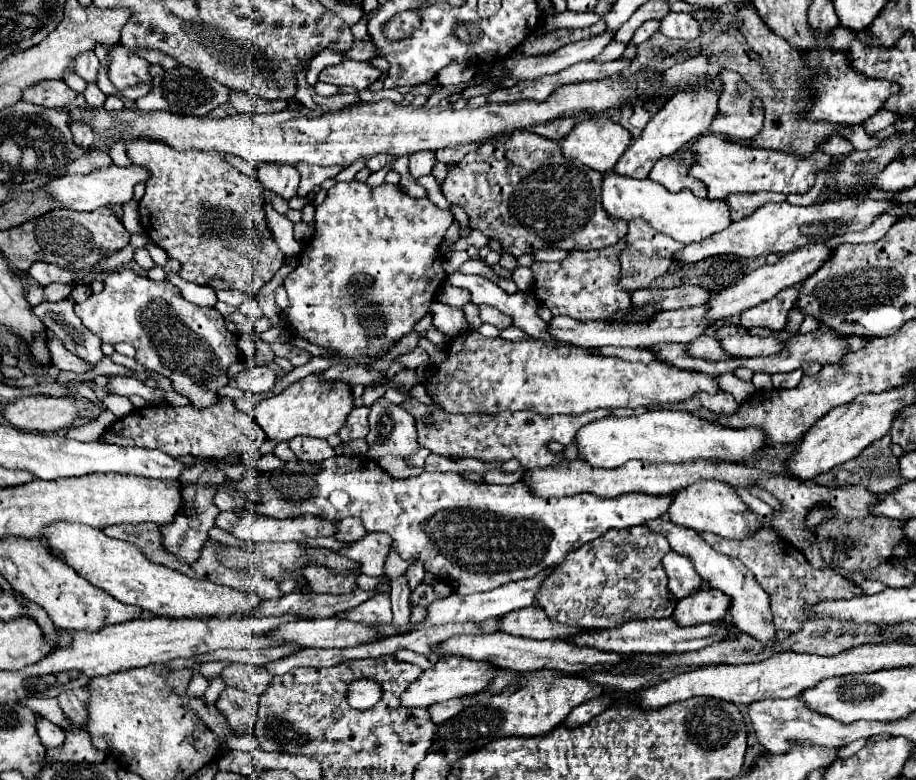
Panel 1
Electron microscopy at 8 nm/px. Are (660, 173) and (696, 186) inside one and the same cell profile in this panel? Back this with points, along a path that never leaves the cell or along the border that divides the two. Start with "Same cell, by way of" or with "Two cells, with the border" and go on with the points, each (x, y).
Same cell, by way of (676, 180)

